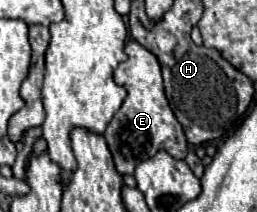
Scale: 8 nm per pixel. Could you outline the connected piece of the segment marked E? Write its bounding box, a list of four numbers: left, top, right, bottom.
[104,40,188,174]

